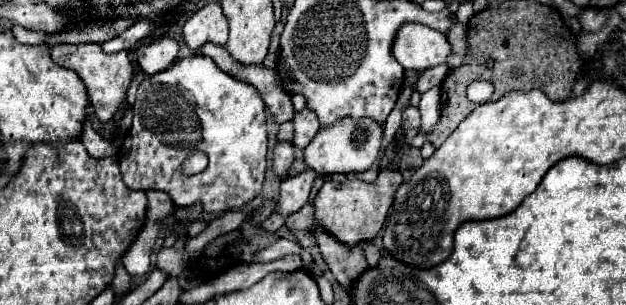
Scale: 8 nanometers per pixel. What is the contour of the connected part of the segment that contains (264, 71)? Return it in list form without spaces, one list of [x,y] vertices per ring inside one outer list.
[[[207,43],[199,49],[199,53],[211,57],[231,77],[245,81],[245,83],[251,83],[261,93],[261,97],[263,97],[265,105],[269,107],[269,111],[273,113],[275,121],[283,123],[283,121],[293,119],[295,111],[293,111],[293,105],[291,105],[291,97],[283,89],[277,69],[269,69],[265,65],[243,65],[243,63],[235,61],[229,55],[227,47],[223,47],[223,45]]]

